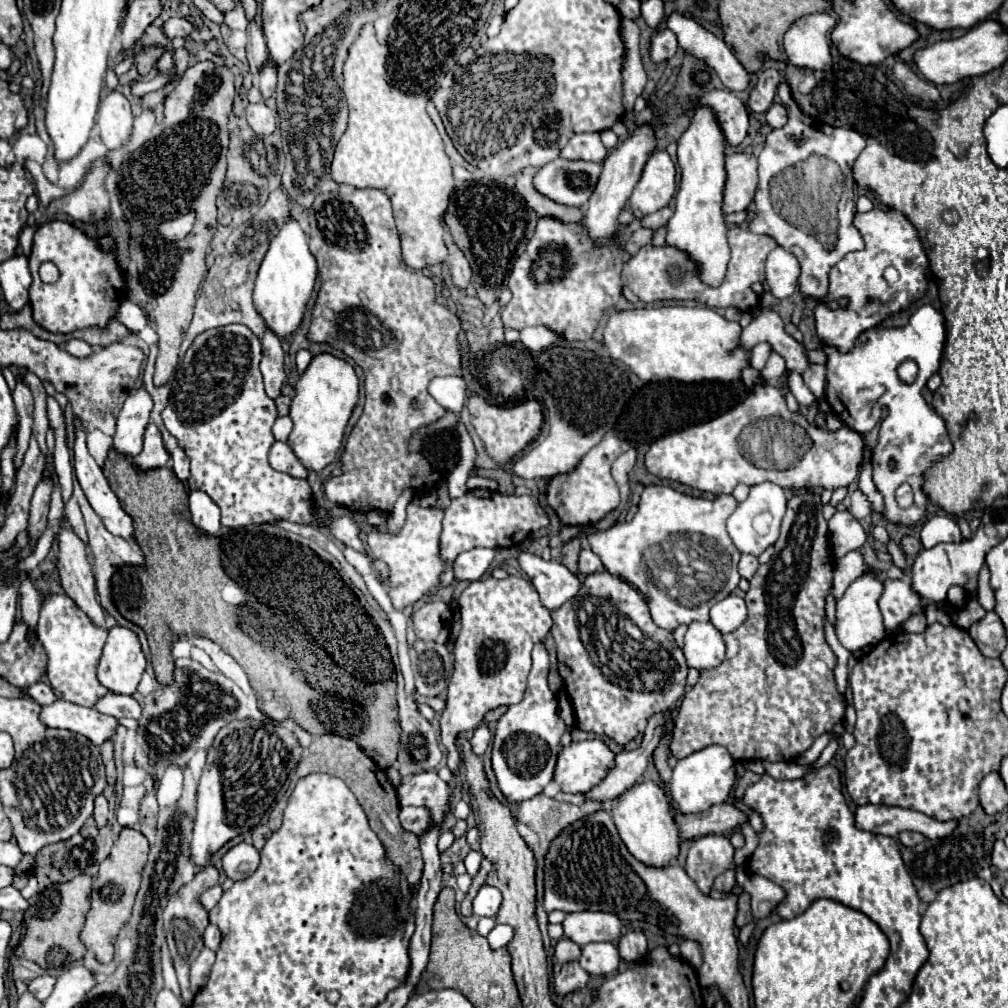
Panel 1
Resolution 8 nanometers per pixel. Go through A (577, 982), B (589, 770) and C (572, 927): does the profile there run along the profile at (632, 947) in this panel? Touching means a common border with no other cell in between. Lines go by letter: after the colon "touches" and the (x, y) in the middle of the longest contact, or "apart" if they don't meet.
A: apart
B: apart
C: touches (620, 936)

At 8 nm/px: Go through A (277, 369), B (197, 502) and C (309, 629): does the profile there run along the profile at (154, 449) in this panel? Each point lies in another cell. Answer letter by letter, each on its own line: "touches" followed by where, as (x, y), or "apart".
A: apart
B: apart
C: touches (143, 468)

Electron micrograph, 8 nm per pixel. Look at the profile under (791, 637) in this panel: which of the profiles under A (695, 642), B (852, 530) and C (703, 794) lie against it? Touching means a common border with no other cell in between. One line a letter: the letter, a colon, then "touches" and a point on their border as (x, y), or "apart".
A: touches (723, 658)
B: touches (829, 540)
C: touches (707, 747)

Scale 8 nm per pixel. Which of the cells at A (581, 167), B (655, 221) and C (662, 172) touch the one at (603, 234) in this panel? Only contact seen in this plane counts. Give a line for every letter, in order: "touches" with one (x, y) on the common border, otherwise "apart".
A: touches (595, 185)
B: apart
C: touches (639, 178)

